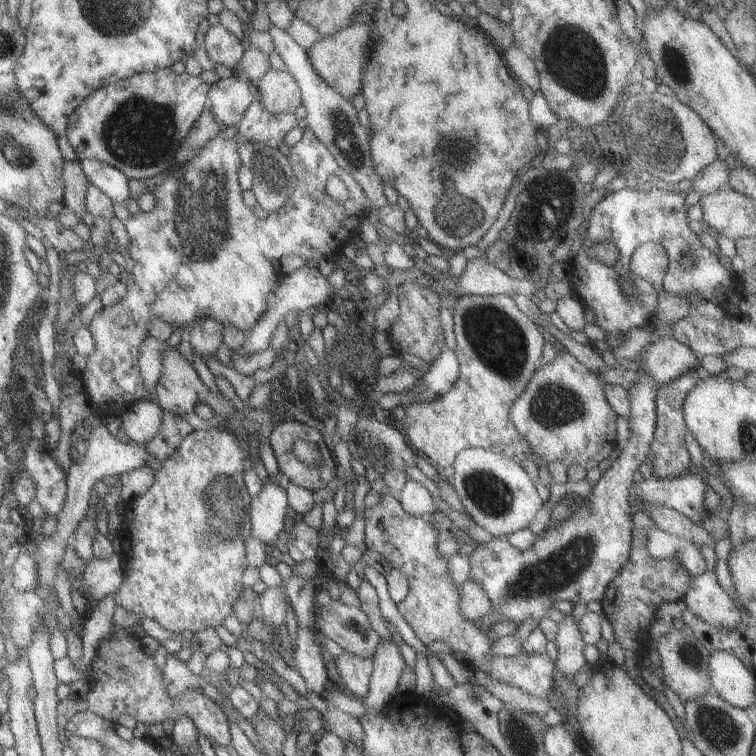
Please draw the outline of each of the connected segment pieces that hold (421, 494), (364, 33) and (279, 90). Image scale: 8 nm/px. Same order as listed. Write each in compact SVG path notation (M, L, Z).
M407 478L404 485L396 492L396 499L400 502L402 509L411 516L420 517L423 514L433 514L436 507L427 489L420 483Z
M366 22L352 25L345 25L338 31L335 31L333 35L327 35L319 37L316 43L313 43L309 49L306 50L310 67L315 71L315 74L319 75L321 79L329 88L332 88L339 96L349 98L354 94L360 92L362 66L366 63L366 58L370 53L370 26L371 22Z
M270 68L255 82L260 108L271 114L293 113L301 104L299 87L287 71Z

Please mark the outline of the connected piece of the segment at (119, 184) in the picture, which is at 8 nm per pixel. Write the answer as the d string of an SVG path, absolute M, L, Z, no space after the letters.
M83 159L80 165L89 185L100 190L112 204L121 204L129 200L127 182L129 179L114 166L93 159Z

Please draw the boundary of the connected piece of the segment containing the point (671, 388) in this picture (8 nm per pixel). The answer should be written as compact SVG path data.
M689 369L679 376L672 378L669 382L659 385L654 398L654 409L656 419L650 449L653 452L651 477L658 479L668 479L677 475L687 473L689 470L689 453L685 449L683 434L687 431L684 425L681 403L688 390L695 386L696 380L701 373L701 369Z

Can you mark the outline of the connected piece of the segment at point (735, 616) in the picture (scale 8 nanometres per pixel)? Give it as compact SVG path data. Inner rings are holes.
M711 571L690 577L681 599L689 612L718 629L732 631L742 620L735 601L719 587Z

